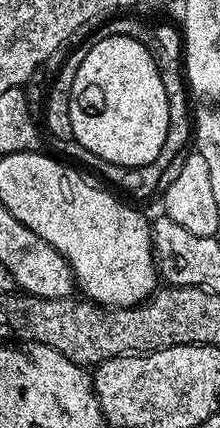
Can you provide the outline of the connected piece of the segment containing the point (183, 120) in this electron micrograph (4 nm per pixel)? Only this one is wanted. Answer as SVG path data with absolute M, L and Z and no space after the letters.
M114 16L108 21L105 21L104 23L106 24L88 35L86 40L78 48L74 48L68 56L72 60L83 61L86 55L90 54L90 50L99 44L99 42L102 42L103 39L116 36L128 36L138 42L142 42L148 51L150 51L150 56L154 58L155 65L158 66L158 72L161 75L162 86L166 89L167 105L170 106L170 122L167 123L166 142L163 143L158 158L154 159L153 162L147 163L146 166L141 166L140 172L132 172L132 198L140 200L141 198L152 195L155 191L156 193L159 191L169 170L185 151L184 146L187 142L189 145L191 141L192 116L190 112L188 114L188 96L190 97L190 94L183 65L183 37L181 31L177 27L175 29L170 24L150 24L136 18L122 17L123 16Z

